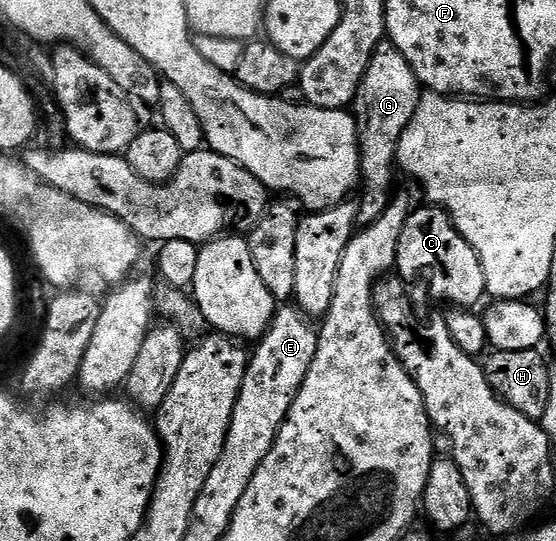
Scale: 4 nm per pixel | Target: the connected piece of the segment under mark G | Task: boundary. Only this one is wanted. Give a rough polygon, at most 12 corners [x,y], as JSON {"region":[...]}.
{"region":[[376,48],[352,103],[360,135],[356,222],[386,210],[397,144],[422,86],[401,52]]}

